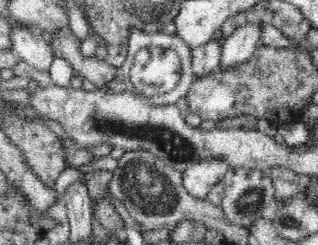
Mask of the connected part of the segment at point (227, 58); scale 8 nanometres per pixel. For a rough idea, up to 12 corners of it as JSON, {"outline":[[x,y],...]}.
{"outline":[[252,20],[222,39],[219,66],[247,61],[260,45]]}

